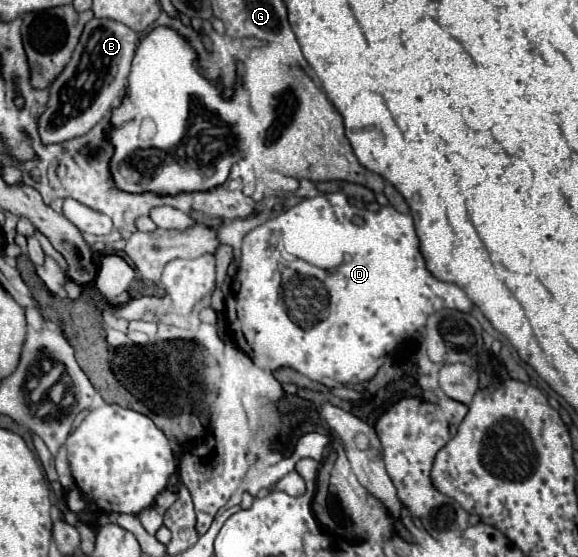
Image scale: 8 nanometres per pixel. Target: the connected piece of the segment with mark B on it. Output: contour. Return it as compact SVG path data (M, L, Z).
M93 17L85 25L71 61L49 87L47 111L39 119L39 133L45 145L85 135L113 109L127 85L137 39L139 35L133 29L111 19Z

